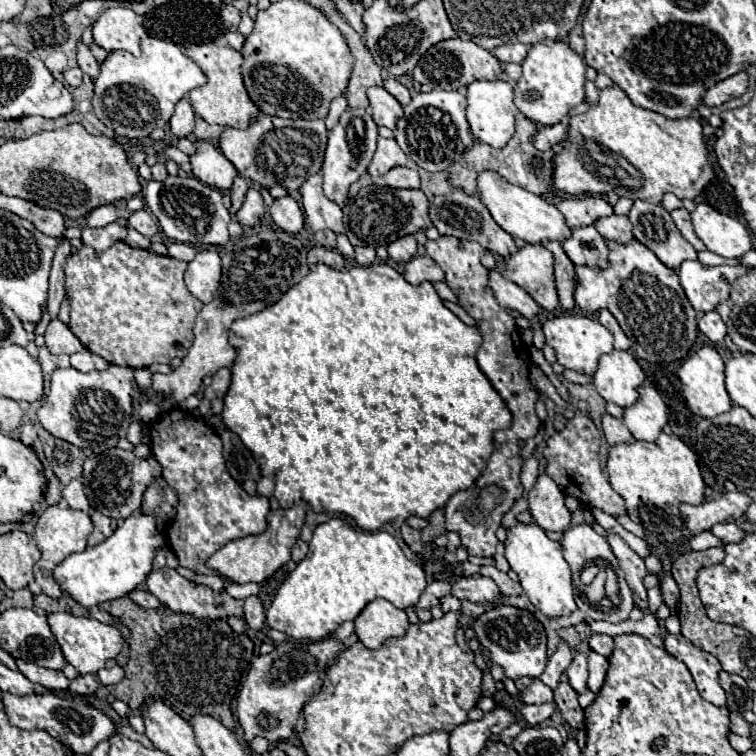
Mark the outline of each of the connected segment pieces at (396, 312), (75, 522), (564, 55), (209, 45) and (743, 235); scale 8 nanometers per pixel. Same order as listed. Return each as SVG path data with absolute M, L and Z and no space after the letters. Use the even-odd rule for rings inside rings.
M318 262L310 268L308 276L294 284L284 296L264 308L258 314L240 318L230 328L230 344L236 348L236 360L232 364L232 382L224 398L222 420L230 432L234 432L242 444L252 452L260 466L262 476L276 480L276 500L282 508L290 508L298 498L308 502L314 512L334 512L350 516L362 530L378 530L382 524L410 516L428 518L434 510L444 508L450 496L458 490L470 488L494 450L494 432L506 430L512 416L498 396L490 380L480 372L476 364L476 350L480 348L480 332L476 326L460 322L440 300L430 282L412 286L392 266L374 262L374 266L352 266L336 270Z
M66 504L50 506L38 518L34 540L36 540L38 550L42 552L42 558L34 564L34 576L36 576L36 582L38 582L38 586L42 588L42 592L46 596L50 596L50 598L60 598L62 596L60 586L52 578L52 568L56 564L60 564L72 552L82 552L86 548L86 536L90 532L92 532L92 520L90 520L90 516L86 512L82 512L82 510L74 510L74 508L66 506Z
M560 40L538 42L530 46L528 56L522 62L522 70L522 78L514 86L514 104L526 118L530 118L538 126L558 124L574 106L584 100L586 62Z
M204 42L204 44L188 46L186 56L190 60L194 60L208 78L208 82L202 88L194 88L188 94L188 100L194 108L194 112L198 116L202 116L208 124L246 128L250 118L258 114L258 108L250 102L244 82L242 82L242 74L240 74L242 54L230 46L216 46L214 42Z
M698 204L690 216L694 232L704 242L706 250L724 258L740 258L752 248L748 228L736 218L720 214L708 204Z

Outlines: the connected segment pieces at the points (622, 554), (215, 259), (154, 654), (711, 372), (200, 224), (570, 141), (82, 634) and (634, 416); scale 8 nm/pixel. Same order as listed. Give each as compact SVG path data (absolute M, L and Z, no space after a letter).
M608 532L608 544L612 546L614 556L620 562L620 568L624 572L624 578L634 594L634 602L638 608L646 608L648 606L648 596L646 596L646 588L642 584L642 578L648 574L644 560L614 532Z
M200 250L196 258L188 264L184 280L190 294L194 294L200 302L208 304L214 298L214 292L220 284L220 276L222 276L222 266L218 252Z
M130 596L104 602L102 610L118 618L120 624L130 630L130 658L124 682L108 686L108 692L114 698L126 702L130 710L138 710L144 700L156 698L178 714L192 716L202 712L214 716L230 730L236 726L230 706L244 672L248 672L254 648L246 634L236 634L224 620L176 614L166 606L144 610L134 604Z
M702 346L698 350L692 350L678 366L678 380L682 396L694 414L702 418L714 418L732 408L730 396L724 388L724 362L722 356L712 346Z
M168 176L164 182L150 180L146 188L142 190L146 208L158 218L164 234L170 240L186 242L186 244L226 244L228 242L228 222L232 220L228 210L222 204L222 194L196 180L196 178L180 178L180 176Z
M616 84L600 90L596 104L580 116L568 118L568 136L564 140L564 150L554 156L552 188L558 194L606 194L610 190L618 196L630 196L632 200L646 200L650 204L660 204L664 192L674 192L678 198L696 198L702 188L714 178L712 166L708 164L708 150L702 136L702 124L694 118L668 120L658 112L638 108L630 102L624 90Z
M58 612L58 614L48 614L48 624L50 624L50 630L56 636L60 648L62 648L66 662L72 664L78 674L96 674L104 666L106 660L116 658L116 654L122 650L120 630L106 626L94 618Z
M640 386L638 394L640 394L638 402L624 410L622 422L636 440L654 442L662 426L668 422L666 418L668 408L654 386Z

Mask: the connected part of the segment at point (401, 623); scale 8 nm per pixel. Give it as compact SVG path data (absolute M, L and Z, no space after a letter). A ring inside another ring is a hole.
M388 600L370 602L354 620L356 636L366 648L380 648L386 638L402 636L406 632L408 618L404 610L392 606Z

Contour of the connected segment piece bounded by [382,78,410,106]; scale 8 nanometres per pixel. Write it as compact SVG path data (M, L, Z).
M386 78L386 80L382 82L382 86L384 86L402 106L410 102L410 92L408 92L408 88L406 88L404 84L400 84L396 78Z

